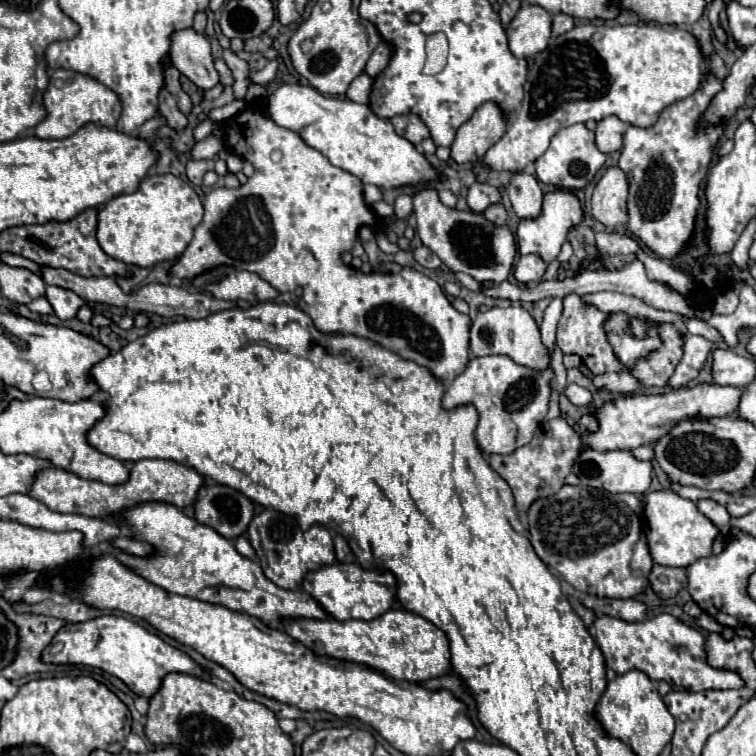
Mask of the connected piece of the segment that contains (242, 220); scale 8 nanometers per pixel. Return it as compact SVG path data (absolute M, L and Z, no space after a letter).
M250 104L230 120L222 122L222 130L228 152L248 160L254 166L254 176L236 190L214 188L206 194L204 218L198 224L186 252L174 264L172 276L188 282L208 268L230 264L238 270L256 272L270 286L292 284L294 290L302 286L302 310L314 320L318 330L370 338L384 348L398 352L402 358L430 368L446 382L452 382L460 372L464 372L470 360L470 318L450 304L442 288L432 278L424 278L424 282L388 282L388 276L362 276L342 264L340 254L344 250L352 250L360 226L372 226L378 220L362 198L362 182L350 172L332 166L324 154L310 148L300 136L296 136L296 132L278 126L260 104Z

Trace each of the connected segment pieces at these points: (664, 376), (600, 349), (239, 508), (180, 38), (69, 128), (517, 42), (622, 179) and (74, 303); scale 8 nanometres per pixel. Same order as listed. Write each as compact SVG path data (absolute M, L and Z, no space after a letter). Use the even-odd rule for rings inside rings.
M656 322L658 334L662 334L662 346L654 350L654 354L648 354L646 358L638 358L634 366L630 368L630 374L646 388L668 386L670 376L674 374L676 366L682 358L682 332L674 324Z
M568 294L564 298L564 312L562 312L562 318L558 324L558 342L556 344L564 354L578 354L582 358L582 364L588 366L592 374L624 370L622 362L618 362L616 354L614 354L614 350L608 342L606 330L604 330L604 322L608 316L610 316L608 312L602 312L596 306L584 302L580 294Z
M206 482L198 490L198 498L194 502L194 518L200 524L214 528L228 540L244 534L252 516L252 502L234 488Z
M182 28L170 34L170 60L202 90L220 82L220 76L214 70L210 44L194 28Z
M52 70L50 84L44 92L44 98L46 98L48 114L34 128L38 138L66 138L66 136L72 136L76 130L80 130L88 122L114 128L120 118L120 112L122 112L120 96L114 90L110 90L96 78L74 72L74 70ZM54 80L58 80L58 86L54 84Z
M522 4L516 18L508 24L508 46L516 58L532 58L548 46L552 14L540 6Z
M618 166L606 168L592 194L592 218L602 222L606 228L624 226L628 220L626 214L626 196L628 182L624 172Z
M46 286L46 298L52 304L54 314L60 320L74 318L76 312L78 312L78 308L84 304L78 294L74 294L72 290L60 288L60 286Z

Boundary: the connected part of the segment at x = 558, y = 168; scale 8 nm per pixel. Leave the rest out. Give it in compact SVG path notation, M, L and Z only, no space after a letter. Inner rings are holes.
M572 124L562 128L550 142L550 148L536 160L536 176L546 186L562 186L570 190L582 190L594 180L596 172L604 166L606 156L596 148L594 132L584 124Z

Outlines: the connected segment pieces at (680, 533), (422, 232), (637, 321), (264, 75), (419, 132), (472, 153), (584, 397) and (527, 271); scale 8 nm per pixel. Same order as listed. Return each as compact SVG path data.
M656 490L642 496L644 516L646 516L646 542L650 556L656 564L662 566L690 566L698 558L712 554L712 544L718 534L718 528L698 512L696 504L678 496L672 490Z
M430 188L416 192L414 196L414 214L416 214L416 232L426 248L430 248L444 266L454 272L466 272L478 282L504 282L516 258L516 238L514 232L504 226L494 226L480 212L448 208L438 200L438 194Z
M628 318L628 330L630 330L630 334L634 334L634 338L644 338L646 326L648 326L648 322L642 318Z
M277 59L270 61L264 69L250 75L251 81L255 84L266 87L271 81L274 80L279 63Z
M394 116L390 122L394 124L394 130L396 130L402 138L410 140L414 146L418 146L424 138L430 136L426 124L424 124L418 116Z
M492 102L482 104L470 116L470 120L466 120L458 128L458 134L450 146L450 158L456 164L480 162L486 150L504 136L506 120L508 118L496 104Z
M568 384L566 388L566 396L570 398L572 404L576 406L592 406L592 400L590 400L590 392L580 388L578 384Z
M528 254L528 256L520 256L516 268L514 268L514 276L518 282L540 282L544 272L546 272L548 264L538 256L538 254Z

